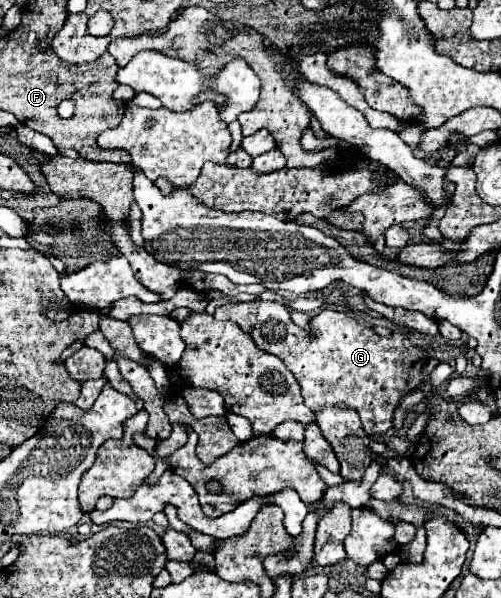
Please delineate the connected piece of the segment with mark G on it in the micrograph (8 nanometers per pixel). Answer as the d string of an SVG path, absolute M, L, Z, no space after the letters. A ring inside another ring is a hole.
M247 301L247 303L229 303L215 311L215 319L221 321L233 321L237 323L245 333L251 335L255 345L263 351L269 351L271 355L279 357L289 371L295 375L295 379L301 385L301 395L305 399L305 405L311 411L317 411L319 407L349 407L355 409L361 417L363 429L367 435L381 435L387 433L393 427L393 413L403 403L403 397L411 391L417 391L423 383L431 383L435 389L447 381L453 373L453 367L443 363L441 371L437 375L425 373L427 353L421 347L415 347L407 341L407 337L401 331L393 331L389 337L379 337L369 327L359 325L355 319L351 319L343 311L323 309L316 318L311 319L311 333L295 325L289 317L289 311L281 303L269 303L269 301Z

